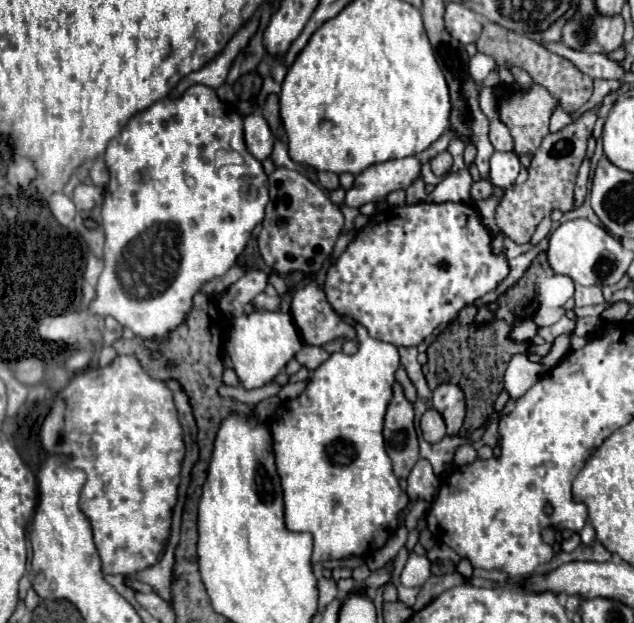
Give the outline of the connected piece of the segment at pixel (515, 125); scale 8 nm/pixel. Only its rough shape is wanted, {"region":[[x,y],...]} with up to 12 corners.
{"region":[[504,83],[498,115],[514,151],[532,155],[548,135],[558,99],[532,83]]}

